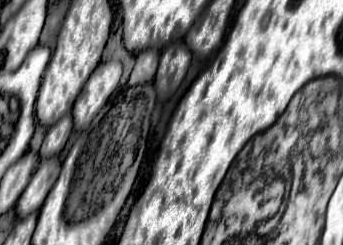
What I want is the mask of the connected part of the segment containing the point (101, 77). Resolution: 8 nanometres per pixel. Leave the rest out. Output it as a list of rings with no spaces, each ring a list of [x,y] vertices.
[[[102,61],[94,75],[82,87],[76,103],[74,103],[74,127],[80,131],[90,125],[92,117],[106,105],[110,95],[118,89],[118,81],[122,77],[122,63],[120,61]]]

